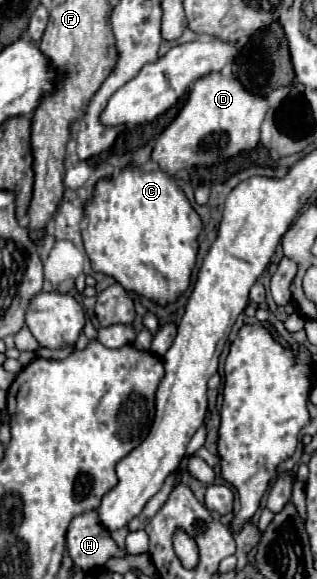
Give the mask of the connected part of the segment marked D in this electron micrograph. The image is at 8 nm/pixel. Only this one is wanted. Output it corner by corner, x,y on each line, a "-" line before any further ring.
209,73
195,81
187,105
159,135
151,159
157,161
163,171
175,175
181,169
213,165
245,149
255,149
267,107
267,97
247,91
235,75

